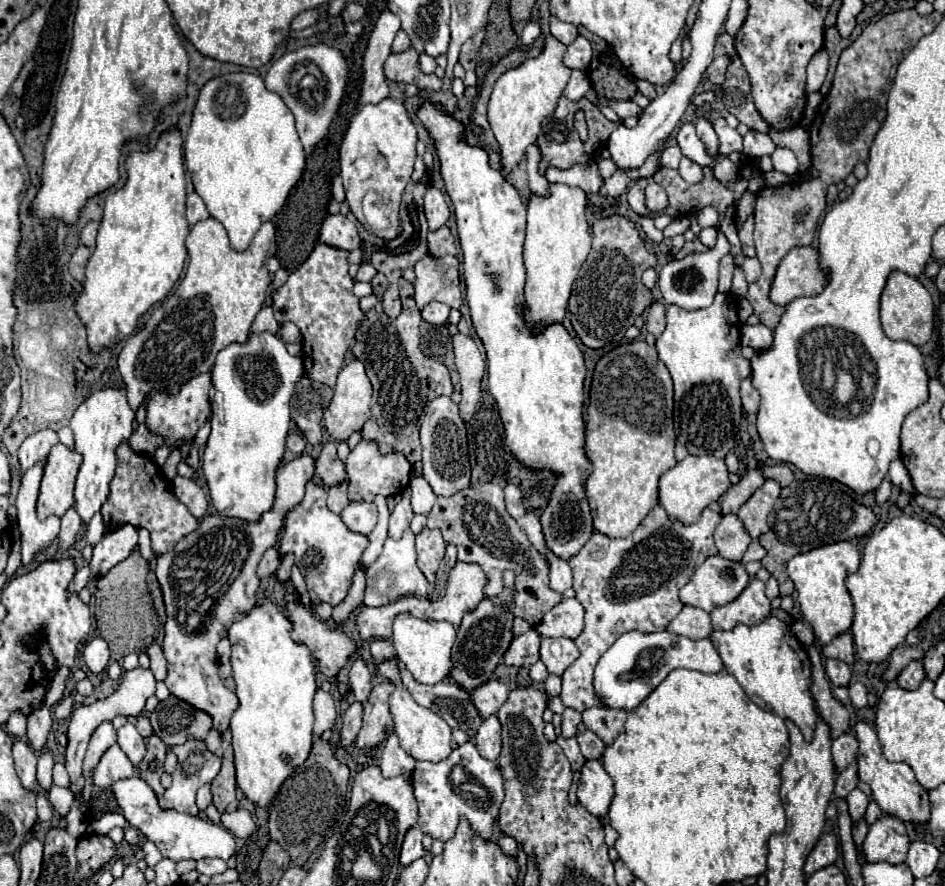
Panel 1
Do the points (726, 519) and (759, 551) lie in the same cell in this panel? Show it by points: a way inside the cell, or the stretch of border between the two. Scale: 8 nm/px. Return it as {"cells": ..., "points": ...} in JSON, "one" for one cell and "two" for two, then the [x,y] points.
{"cells":"two","points":[[741,561],[741,558],[745,555],[745,552],[747,551],[747,548],[749,547],[749,544],[751,544],[752,540]]}

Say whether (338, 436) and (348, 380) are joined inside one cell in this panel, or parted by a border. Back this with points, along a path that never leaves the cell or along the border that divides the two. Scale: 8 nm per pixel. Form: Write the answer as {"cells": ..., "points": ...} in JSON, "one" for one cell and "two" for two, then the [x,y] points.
{"cells":"one","points":[[350,408]]}

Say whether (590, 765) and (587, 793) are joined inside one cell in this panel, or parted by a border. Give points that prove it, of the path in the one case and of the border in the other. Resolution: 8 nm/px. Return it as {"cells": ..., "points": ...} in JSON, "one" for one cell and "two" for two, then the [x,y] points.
{"cells":"one","points":[[599,771],[594,778],[590,784]]}

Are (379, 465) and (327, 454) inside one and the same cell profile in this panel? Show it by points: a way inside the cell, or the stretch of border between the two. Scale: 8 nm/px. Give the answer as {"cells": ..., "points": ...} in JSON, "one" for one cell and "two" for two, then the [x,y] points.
{"cells":"two","points":[[344,463],[345,470],[347,473],[347,480]]}

